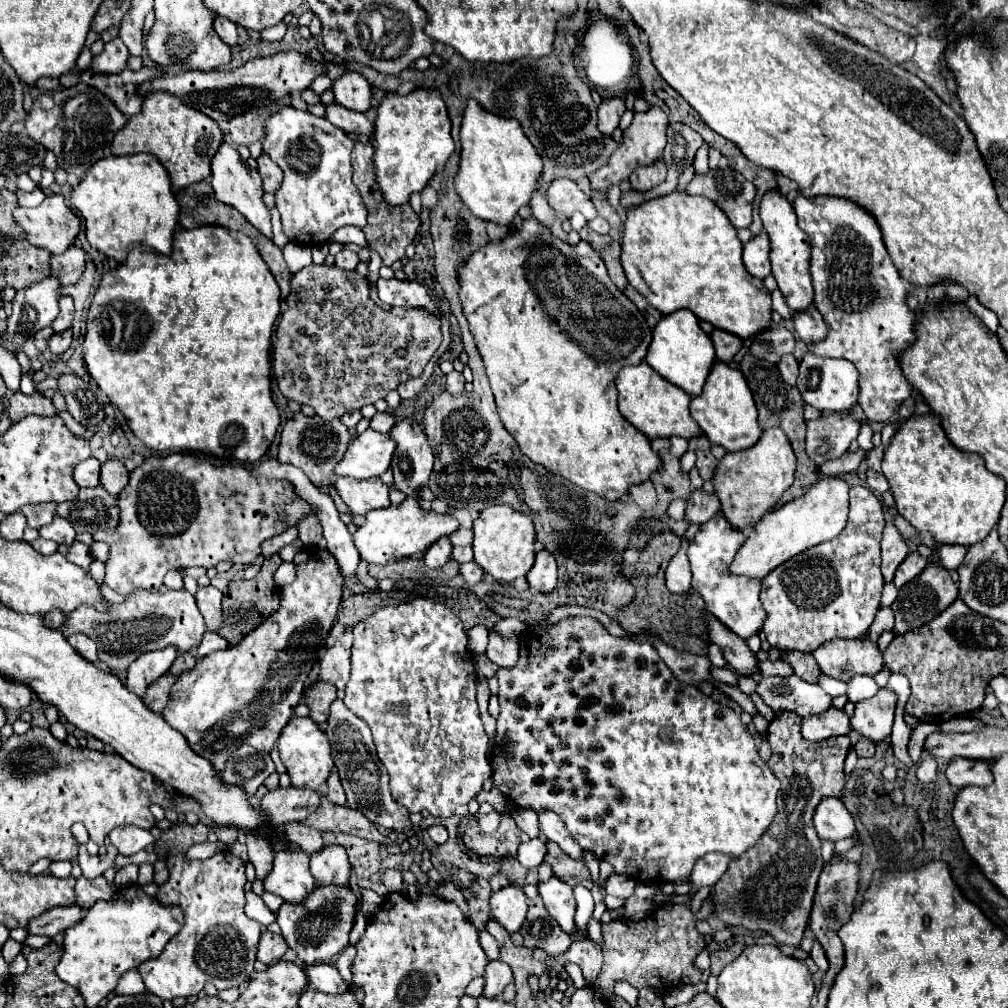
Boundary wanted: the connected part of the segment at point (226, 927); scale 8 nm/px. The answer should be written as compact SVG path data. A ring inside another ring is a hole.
M224 850L208 860L170 856L166 864L170 878L160 886L156 898L174 900L184 910L186 924L158 958L138 966L146 990L164 1000L174 1000L178 996L198 996L206 982L214 984L218 992L232 986L242 988L254 972L260 940L260 924L244 914L244 862Z

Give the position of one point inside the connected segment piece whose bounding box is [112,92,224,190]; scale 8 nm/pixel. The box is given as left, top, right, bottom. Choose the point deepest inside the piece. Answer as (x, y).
(184, 140)

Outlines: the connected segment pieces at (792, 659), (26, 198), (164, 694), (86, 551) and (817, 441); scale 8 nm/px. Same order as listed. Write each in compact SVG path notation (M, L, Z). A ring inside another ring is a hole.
M768 650L768 660L772 662L788 662L794 670L796 676L800 676L802 680L806 682L812 682L812 684L818 684L820 676L822 676L822 670L818 668L818 662L814 660L812 654L804 654L804 652L780 652L780 650Z
M36 188L34 192L22 192L22 190L20 190L20 192L16 192L16 196L18 196L20 206L38 206L38 204L42 204L42 200L46 198L40 188Z
M190 652L180 654L180 656L174 660L172 668L166 672L166 676L160 676L154 684L150 684L150 688L146 690L146 696L142 696L142 702L144 702L152 712L160 714L162 708L166 706L166 702L168 702L170 686L174 684L174 680L178 678L180 672L190 670L192 666L196 666L196 658L194 658ZM186 660L188 660L188 662L186 662Z
M74 542L72 546L60 546L58 552L62 552L66 556L66 560L74 562L74 564L80 564L80 568L84 572L90 572L90 562L92 562L92 556L90 556L90 548L82 542Z
M830 414L808 422L806 452L816 466L840 458L852 440L856 440L862 422L850 414Z

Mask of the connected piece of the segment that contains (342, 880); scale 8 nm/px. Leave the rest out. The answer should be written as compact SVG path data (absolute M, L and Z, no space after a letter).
M330 844L310 858L310 872L320 884L348 884L348 854L340 844Z

